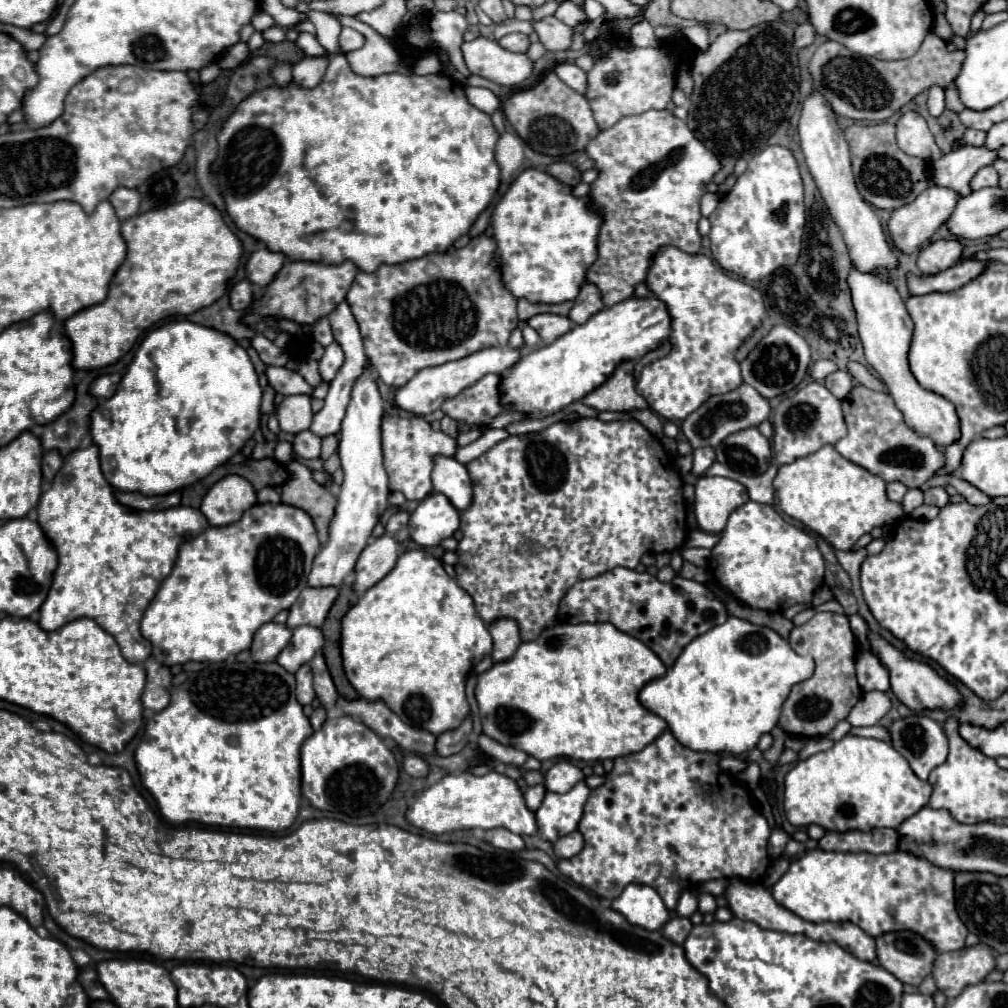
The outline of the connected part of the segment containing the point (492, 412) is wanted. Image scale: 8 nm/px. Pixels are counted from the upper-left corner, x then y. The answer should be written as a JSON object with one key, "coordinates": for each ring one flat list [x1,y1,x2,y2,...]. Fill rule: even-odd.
{"coordinates":[[487,375,479,379,475,385,463,389,463,393,459,393,457,397,447,399,441,409,459,425,487,427,491,419,503,411,497,391,499,381,499,375]]}

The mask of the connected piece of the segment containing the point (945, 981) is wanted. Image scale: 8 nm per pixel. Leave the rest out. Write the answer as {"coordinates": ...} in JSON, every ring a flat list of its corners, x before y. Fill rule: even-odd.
{"coordinates":[[979,943,973,947,963,947,959,951,941,953,935,959,933,977,937,989,947,997,957,997,963,987,985,981,985,977,995,969,995,953,991,947]]}

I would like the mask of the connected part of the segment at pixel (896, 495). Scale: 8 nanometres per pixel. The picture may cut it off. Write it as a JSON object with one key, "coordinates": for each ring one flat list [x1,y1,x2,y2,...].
{"coordinates":[[887,483,887,497,889,497,889,501,901,503,905,493,907,493,907,487,903,483]]}

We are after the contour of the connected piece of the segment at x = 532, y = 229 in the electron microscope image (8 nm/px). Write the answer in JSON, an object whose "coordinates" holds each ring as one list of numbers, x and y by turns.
{"coordinates":[[525,169,495,205,491,225,493,239,497,241,493,265,503,269,503,281,515,297,525,297,533,303,563,303,577,297,581,285,585,283,585,273,597,257,597,233,601,225,601,215,589,211,587,197,577,199,571,195,571,187,561,185,551,175,539,169]]}

